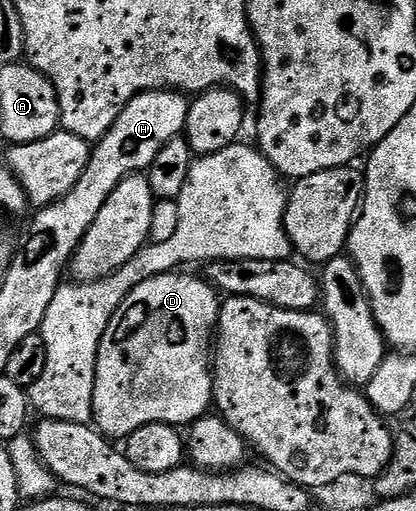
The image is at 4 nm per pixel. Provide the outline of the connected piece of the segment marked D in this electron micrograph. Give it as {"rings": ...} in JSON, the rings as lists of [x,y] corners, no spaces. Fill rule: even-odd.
{"rings":[[[168,272],[162,276],[151,278],[147,282],[143,282],[139,286],[135,286],[135,290],[131,290],[131,294],[121,304],[121,309],[118,310],[111,318],[111,322],[107,326],[107,330],[101,339],[99,346],[99,354],[97,355],[97,366],[95,368],[95,394],[93,395],[93,414],[99,421],[99,428],[104,435],[110,438],[128,437],[129,433],[134,428],[142,428],[148,424],[172,424],[174,426],[192,425],[194,422],[201,419],[210,411],[211,405],[214,403],[213,398],[213,377],[211,371],[211,345],[215,340],[215,333],[219,328],[221,318],[222,297],[219,295],[216,288],[209,283],[208,279],[197,276],[181,276],[185,274],[174,274]]]}

